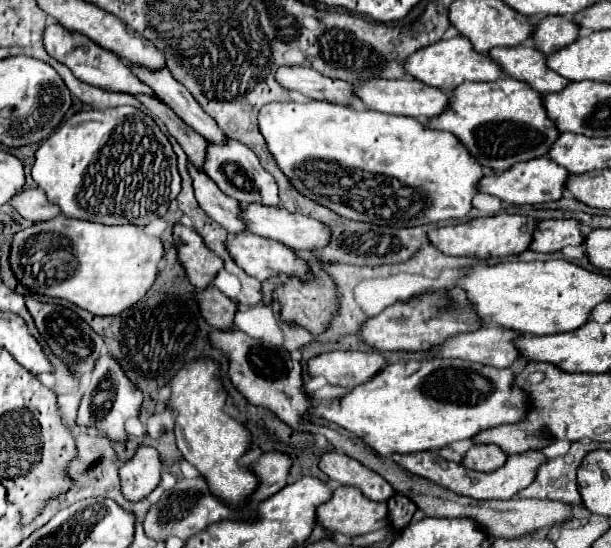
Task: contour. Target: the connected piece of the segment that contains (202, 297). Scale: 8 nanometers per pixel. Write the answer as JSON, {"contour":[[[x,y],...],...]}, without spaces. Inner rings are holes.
{"contour":[[[208,286],[206,290],[200,290],[194,294],[194,300],[200,308],[200,314],[204,320],[218,330],[228,330],[232,328],[232,318],[236,312],[236,304],[224,296],[218,288]]]}

